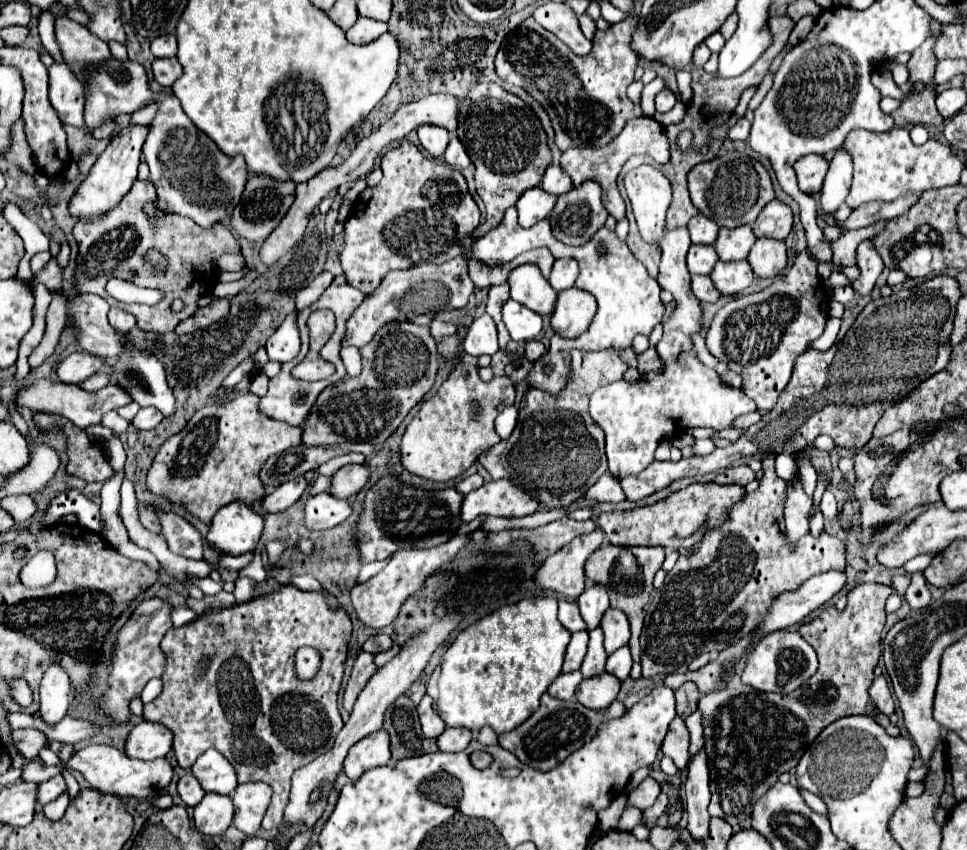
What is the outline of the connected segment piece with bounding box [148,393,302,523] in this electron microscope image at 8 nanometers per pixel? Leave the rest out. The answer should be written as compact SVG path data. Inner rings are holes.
M244 393L232 401L210 401L194 413L188 425L172 435L156 453L148 471L148 489L168 497L172 503L184 505L202 521L212 521L220 507L230 501L252 503L264 497L264 487L258 477L264 461L284 449L296 447L302 441L302 431L284 421L266 417L258 409L258 397Z

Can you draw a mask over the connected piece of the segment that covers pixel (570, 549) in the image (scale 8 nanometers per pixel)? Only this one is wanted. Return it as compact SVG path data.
M596 529L586 537L576 537L566 549L560 549L542 563L534 577L536 583L568 597L580 597L584 591L584 561L590 553L600 549L602 543L602 529Z

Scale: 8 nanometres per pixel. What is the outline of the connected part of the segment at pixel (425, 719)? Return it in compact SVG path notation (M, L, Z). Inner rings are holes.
M424 695L420 705L418 705L418 715L420 715L420 723L422 723L422 731L426 737L438 737L444 729L446 723L442 721L442 717L438 717L438 713L432 707L432 697Z

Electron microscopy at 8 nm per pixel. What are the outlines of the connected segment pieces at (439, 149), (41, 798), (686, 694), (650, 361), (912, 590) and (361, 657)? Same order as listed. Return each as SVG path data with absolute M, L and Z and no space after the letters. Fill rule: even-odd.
M420 125L418 127L418 139L430 155L440 157L440 155L444 155L444 149L450 141L450 133L442 127L436 127L436 125Z
M56 775L52 777L50 781L44 781L38 785L38 793L36 793L36 799L40 805L46 805L50 801L54 801L60 793L66 791L66 783L62 779L62 775Z
M684 683L678 691L676 691L676 707L678 707L678 715L680 717L688 717L690 713L696 711L698 707L698 687L696 683Z
M650 347L648 351L644 351L642 355L638 355L638 371L644 373L658 373L662 369L662 359L658 357L658 353L654 351L654 347Z
M912 573L912 583L910 583L904 599L908 601L908 605L912 609L924 609L928 605L930 591L926 587L926 579L922 573Z
M360 651L360 653L358 653L358 659L356 659L356 663L354 663L354 667L352 667L352 675L350 675L348 687L346 687L346 691L344 691L344 701L342 701L346 711L352 711L352 707L354 707L354 703L356 703L360 691L364 689L364 685L368 683L368 679L370 679L370 677L376 673L376 669L378 669L374 661L366 659L366 655L368 655L368 653Z

